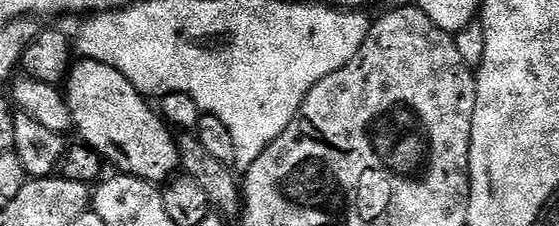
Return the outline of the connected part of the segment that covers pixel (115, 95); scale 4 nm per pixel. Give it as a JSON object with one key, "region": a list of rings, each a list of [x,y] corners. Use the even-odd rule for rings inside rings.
{"region":[[[80,58],[70,68],[65,80],[65,94],[74,130],[79,130],[79,135],[83,138],[80,140],[92,147],[98,155],[104,156],[110,166],[112,163],[124,175],[148,179],[156,185],[170,180],[176,174],[179,167],[179,144],[172,128],[156,114],[152,104],[151,107],[147,104],[150,102],[139,94],[137,88],[124,75],[117,73],[117,69],[92,59]]]}

